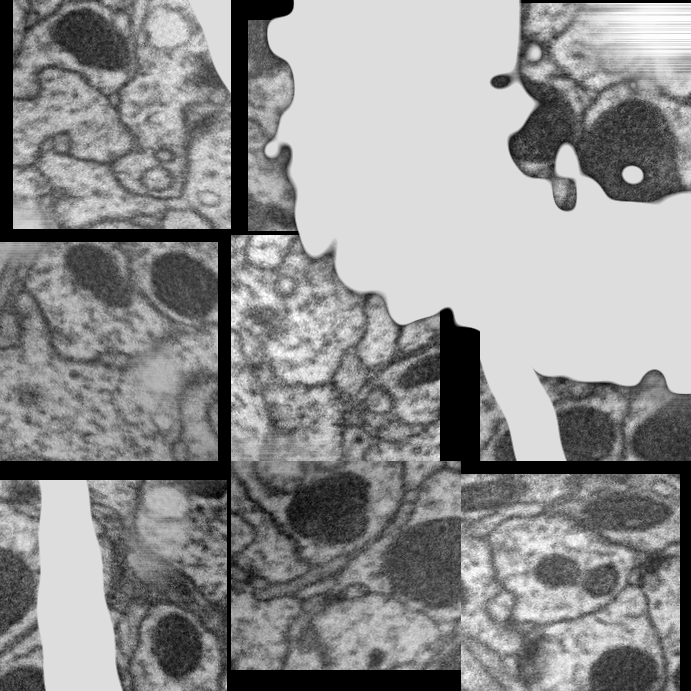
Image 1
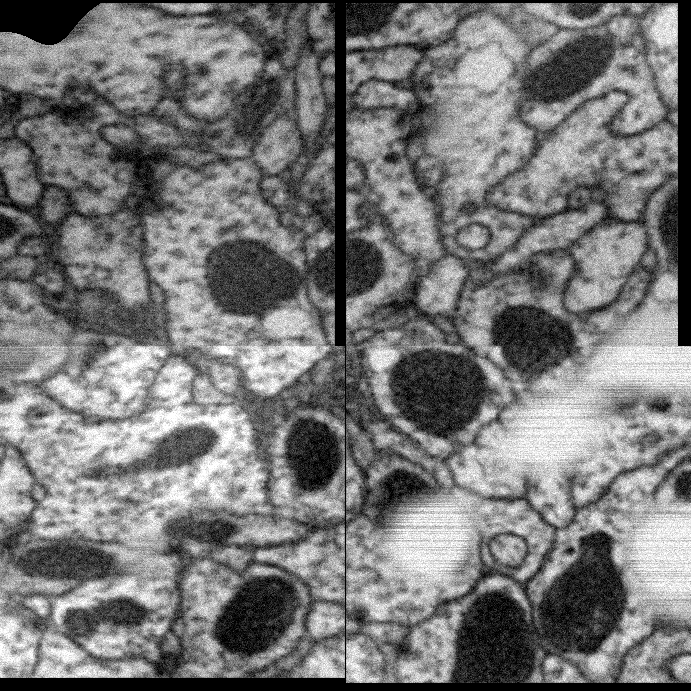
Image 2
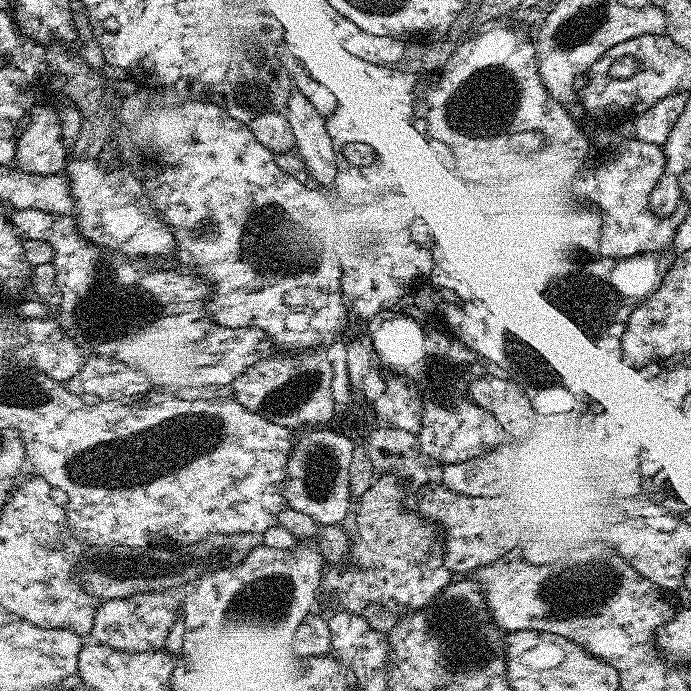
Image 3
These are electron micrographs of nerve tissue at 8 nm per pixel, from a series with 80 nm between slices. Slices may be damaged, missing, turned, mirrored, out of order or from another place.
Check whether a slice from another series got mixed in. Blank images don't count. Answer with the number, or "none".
none

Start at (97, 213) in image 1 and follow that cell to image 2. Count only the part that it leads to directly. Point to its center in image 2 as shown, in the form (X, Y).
(557, 232)

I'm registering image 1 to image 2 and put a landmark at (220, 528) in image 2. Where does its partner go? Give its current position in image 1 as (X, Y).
(461, 497)

